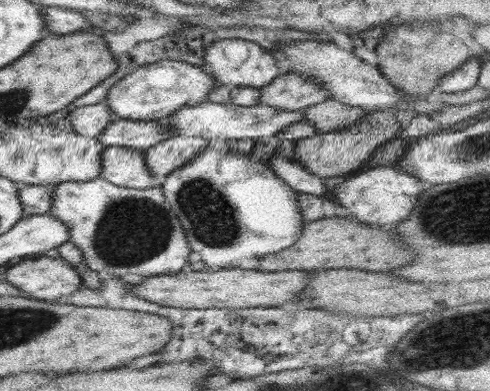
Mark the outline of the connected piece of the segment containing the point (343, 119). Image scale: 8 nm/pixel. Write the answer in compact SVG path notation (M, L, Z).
M328 99L306 107L303 120L311 122L320 133L330 133L348 128L365 114L363 108Z

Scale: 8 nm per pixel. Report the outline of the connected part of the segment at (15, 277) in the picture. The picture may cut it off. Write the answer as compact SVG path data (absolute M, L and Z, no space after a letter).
M45 255L21 260L7 269L2 279L32 299L52 301L63 301L82 284L73 265Z

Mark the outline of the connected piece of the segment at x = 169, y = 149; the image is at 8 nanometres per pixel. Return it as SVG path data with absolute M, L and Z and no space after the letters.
M173 135L144 150L144 158L149 173L165 176L180 168L206 148L207 139L196 136Z

